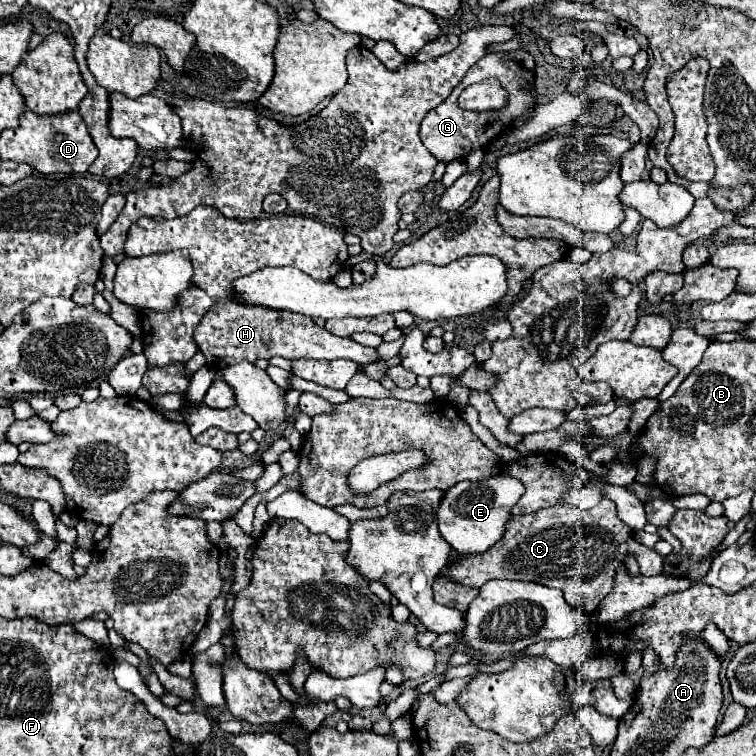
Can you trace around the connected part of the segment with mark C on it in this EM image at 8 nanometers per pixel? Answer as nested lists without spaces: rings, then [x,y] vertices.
[[[603,497],[593,509],[581,511],[575,507],[549,507],[529,515],[511,517],[505,535],[491,551],[467,557],[447,573],[461,585],[481,587],[489,579],[517,579],[533,581],[563,591],[565,601],[585,615],[591,615],[601,599],[613,591],[617,569],[625,563],[627,555],[635,555],[641,575],[661,575],[663,557],[635,541],[633,529],[617,517],[617,507],[611,499]]]

